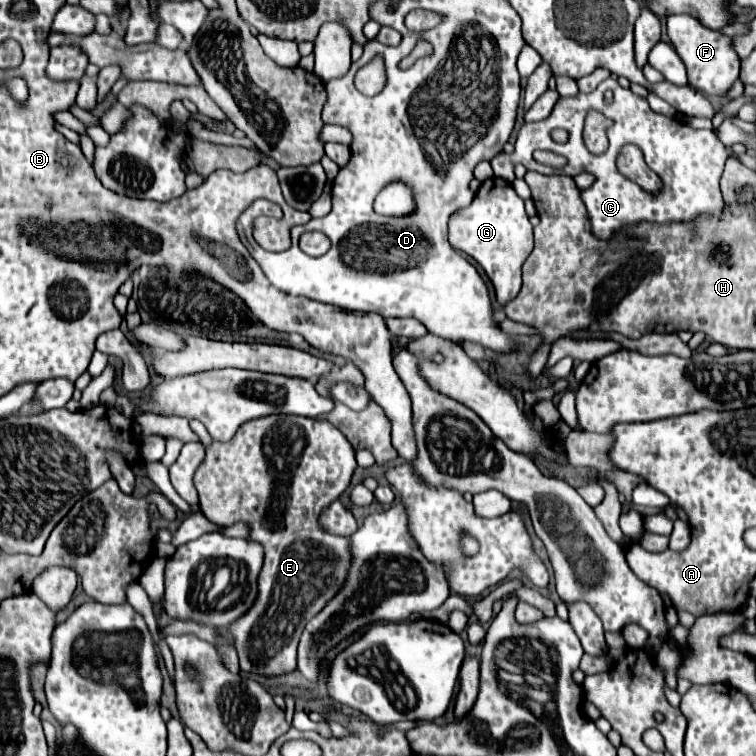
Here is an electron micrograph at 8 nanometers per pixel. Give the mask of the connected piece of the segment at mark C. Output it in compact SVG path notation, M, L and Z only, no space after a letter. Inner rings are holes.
M613 77L605 79L593 93L577 93L573 97L561 97L557 101L557 105L553 107L551 115L543 121L535 121L535 123L525 123L521 129L519 129L519 135L517 135L517 143L515 143L515 151L511 155L497 155L491 165L493 165L493 171L497 177L503 177L505 181L513 181L513 167L517 163L525 165L529 171L533 171L533 167L541 173L547 173L547 167L545 165L537 165L533 163L533 153L541 149L541 151L553 151L561 157L567 159L567 163L553 171L553 173L563 173L563 175L579 175L579 173L591 173L595 175L595 183L585 189L581 193L583 197L583 203L587 207L587 213L589 213L589 221L591 221L591 229L597 237L601 239L609 239L613 237L613 233L617 229L623 229L627 225L637 225L639 221L657 221L657 223L669 223L669 221L691 221L695 219L699 213L719 213L723 209L723 199L721 199L721 189L719 189L719 177L721 177L721 171L723 171L723 165L725 165L725 159L727 159L727 153L725 153L725 147L723 143L717 139L717 135L713 131L695 131L687 125L683 125L683 121L677 121L675 117L665 117L665 115L659 115L655 111L651 111L651 107L647 105L647 101L639 95L635 95L631 89L623 89ZM611 89L613 91L613 101L607 103L605 101L605 91ZM589 109L597 109L601 111L603 115L607 115L609 119L615 121L615 125L611 129L607 129L609 133L609 149L601 155L591 155L591 151L583 145L583 121L585 121L585 115ZM553 129L565 129L569 133L569 141L565 145L559 145L559 143L553 143L551 141L551 131ZM627 143L635 143L637 147L643 149L645 153L645 161L647 165L661 177L661 191L657 195L651 195L647 193L645 189L641 189L637 183L625 179L617 167L615 167L615 159L617 159L617 153L623 145Z

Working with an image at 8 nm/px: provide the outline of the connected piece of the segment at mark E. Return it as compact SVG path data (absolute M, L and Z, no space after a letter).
M267 415L261 419L251 419L237 429L229 443L211 441L211 445L205 447L205 459L193 475L201 511L219 527L229 527L237 521L249 523L249 539L259 541L265 547L265 563L259 575L259 597L241 619L229 625L229 631L235 637L241 671L281 675L297 669L297 643L305 623L317 615L321 607L333 599L333 595L337 595L337 587L341 587L347 579L349 537L337 537L329 535L329 531L321 531L319 517L321 511L325 511L325 507L329 507L329 503L333 503L339 493L347 489L355 467L355 451L337 427L325 419L309 419L299 415Z

